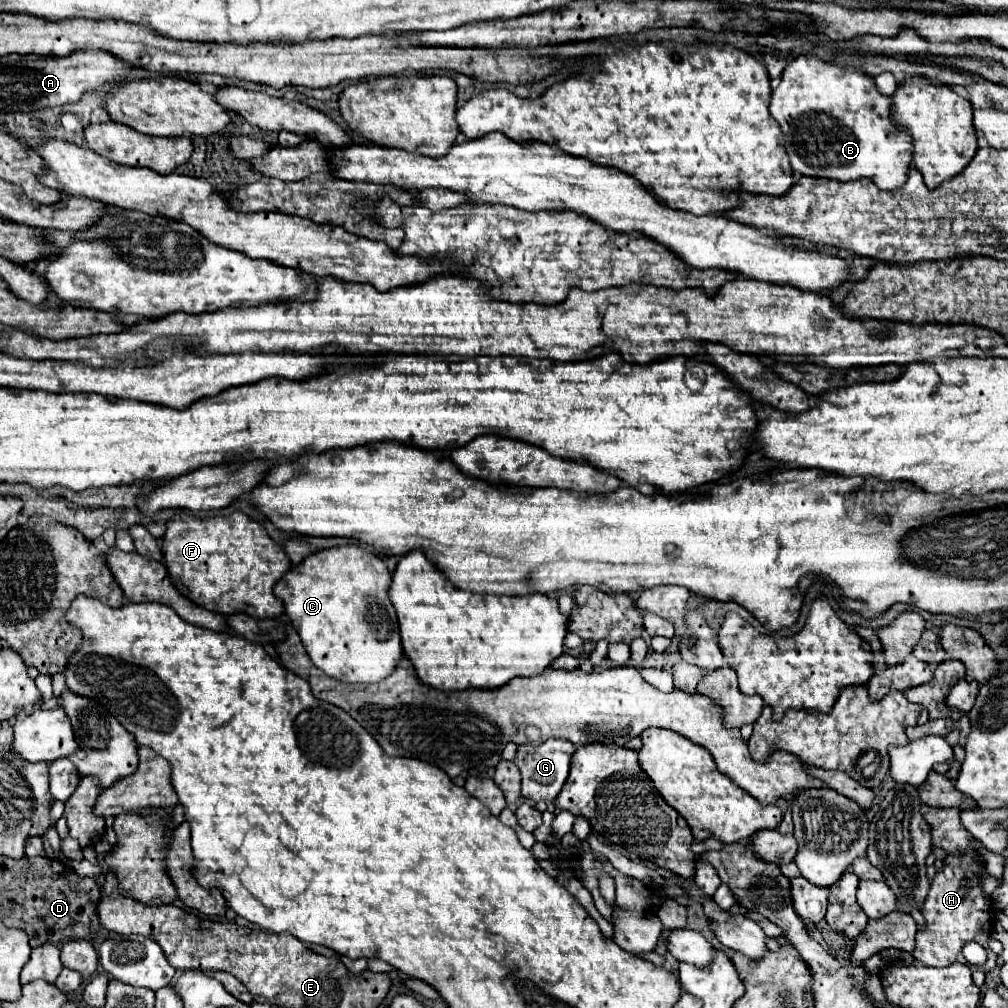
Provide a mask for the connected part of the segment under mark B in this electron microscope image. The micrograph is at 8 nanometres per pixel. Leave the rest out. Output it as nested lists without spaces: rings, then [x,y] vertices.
[[[813,55],[793,59],[771,97],[771,115],[781,125],[793,171],[805,177],[835,181],[871,179],[879,189],[893,191],[907,181],[913,141],[891,117],[891,97],[877,91],[873,77],[855,67],[827,63]]]

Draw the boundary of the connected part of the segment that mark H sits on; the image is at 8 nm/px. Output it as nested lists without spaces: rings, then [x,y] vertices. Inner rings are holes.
[[[921,805],[921,813],[923,813],[923,819],[931,827],[933,845],[945,849],[947,857],[945,857],[943,869],[935,875],[927,901],[921,909],[927,919],[927,929],[917,931],[913,957],[931,967],[947,967],[953,963],[965,963],[973,971],[981,969],[985,973],[991,973],[997,967],[999,955],[993,953],[987,945],[987,939],[993,931],[993,911],[991,911],[991,899],[981,889],[981,871],[983,871],[981,855],[971,843],[971,833],[961,825],[959,809],[935,809],[935,807]],[[969,941],[977,941],[985,947],[987,963],[971,965],[965,961],[965,957],[961,955],[961,949]]]

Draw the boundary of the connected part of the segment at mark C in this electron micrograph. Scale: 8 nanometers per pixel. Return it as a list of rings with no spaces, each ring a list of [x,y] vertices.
[[[339,545],[293,565],[275,583],[273,593],[283,601],[311,661],[323,673],[345,683],[377,683],[403,657],[397,613],[387,597],[389,587],[391,573],[377,555],[359,545]]]

